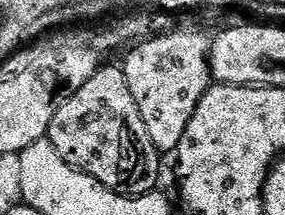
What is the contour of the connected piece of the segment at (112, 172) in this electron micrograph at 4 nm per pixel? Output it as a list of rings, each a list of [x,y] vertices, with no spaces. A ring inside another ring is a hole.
[[[105,65],[54,113],[46,138],[58,149],[58,157],[74,169],[94,177],[119,195],[145,195],[157,190],[162,156],[157,151],[134,97],[126,85],[123,66]]]

